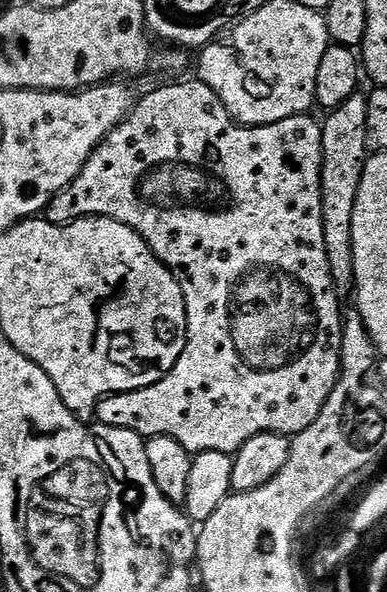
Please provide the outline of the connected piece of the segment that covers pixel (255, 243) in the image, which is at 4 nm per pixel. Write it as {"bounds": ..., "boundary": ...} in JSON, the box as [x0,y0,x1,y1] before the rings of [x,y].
{"bounds":[45,80,344,456],"boundary":[[[192,80],[192,82],[179,82],[176,86],[163,86],[160,90],[155,90],[152,94],[147,94],[144,98],[140,97],[135,105],[131,107],[127,117],[117,124],[117,128],[113,128],[95,151],[89,156],[89,160],[85,164],[85,168],[75,179],[70,182],[67,187],[48,204],[45,211],[47,221],[63,226],[67,222],[76,222],[79,218],[112,218],[121,224],[125,224],[129,228],[133,228],[133,232],[137,232],[147,242],[147,246],[158,258],[171,269],[171,275],[179,282],[179,287],[183,293],[185,300],[185,312],[187,313],[187,343],[181,352],[181,356],[177,360],[177,364],[173,364],[173,368],[164,376],[157,384],[153,384],[149,388],[141,388],[133,392],[125,392],[124,394],[110,394],[107,398],[99,401],[98,408],[95,409],[95,418],[98,425],[108,426],[109,428],[125,428],[129,432],[137,432],[143,439],[156,438],[157,436],[169,436],[173,440],[177,440],[177,444],[181,444],[181,448],[185,448],[193,456],[201,452],[225,452],[234,456],[241,448],[241,444],[245,444],[245,440],[253,440],[253,436],[261,436],[262,434],[286,434],[294,436],[305,432],[305,428],[309,428],[309,424],[313,424],[313,420],[317,420],[317,416],[321,416],[321,408],[325,408],[325,400],[329,400],[329,396],[333,392],[336,382],[339,380],[341,373],[341,363],[339,361],[339,353],[341,352],[341,336],[343,335],[344,311],[339,311],[341,299],[335,290],[334,278],[330,274],[329,259],[325,250],[325,233],[322,231],[322,188],[321,188],[321,172],[322,172],[322,125],[317,121],[314,122],[311,116],[307,114],[298,114],[289,120],[277,120],[277,124],[265,124],[264,126],[241,126],[230,112],[225,108],[225,104],[221,104],[221,100],[217,96],[217,92],[213,92],[213,88],[206,86],[204,82]]]}

